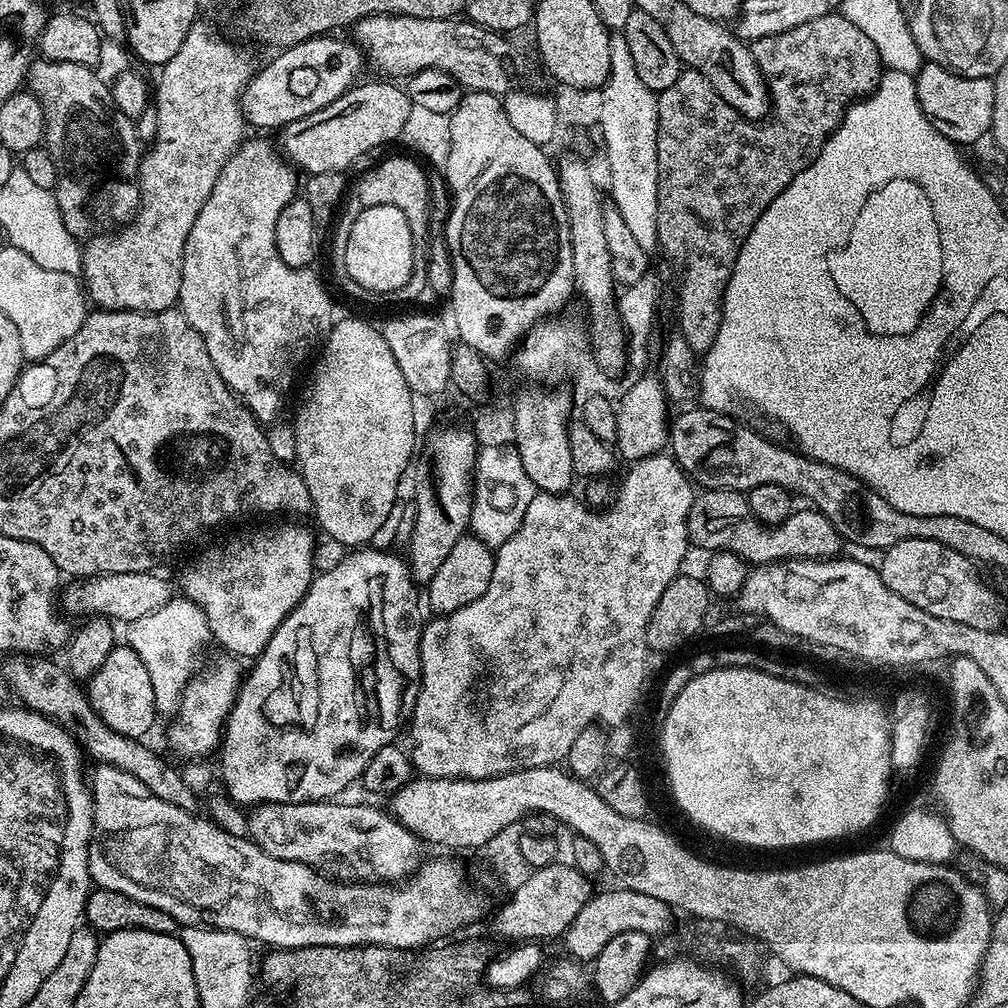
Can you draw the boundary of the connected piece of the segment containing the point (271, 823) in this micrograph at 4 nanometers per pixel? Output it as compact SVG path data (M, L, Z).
M339 801L314 803L274 803L257 805L248 820L247 835L271 857L302 862L323 875L340 882L400 882L412 875L422 862L419 837L406 830L389 811L364 804L338 804Z

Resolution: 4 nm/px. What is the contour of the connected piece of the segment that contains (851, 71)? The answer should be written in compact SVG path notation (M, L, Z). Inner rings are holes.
M829 14L822 18L814 18L814 22L802 22L802 26L794 26L794 30L786 30L782 34L774 34L773 36L753 40L750 47L765 80L768 82L768 94L772 103L770 112L773 117L776 115L776 120L772 120L773 118L765 119L763 122L747 120L742 114L738 114L738 110L734 110L734 106L722 102L722 98L718 98L718 94L714 94L714 86L710 86L710 82L706 82L706 78L701 72L691 70L681 71L678 82L674 82L674 86L670 86L656 97L657 238L659 240L659 251L661 253L665 252L674 263L680 264L680 327L678 327L678 332L681 336L684 336L690 350L695 354L708 352L718 334L718 326L722 322L724 295L726 294L726 286L730 282L730 274L734 270L734 262L738 258L750 230L764 213L764 209L770 206L770 202L774 198L778 198L778 194L782 194L782 190L786 190L786 186L790 186L793 178L798 174L802 174L802 170L806 170L806 166L810 166L810 162L814 162L814 158L818 158L822 146L828 141L832 131L840 126L840 119L847 112L849 104L857 98L863 98L871 94L877 88L877 84L884 73L881 56L878 54L878 50L875 49L874 42L870 42L870 38L866 38L866 34L862 34L862 30L858 30L858 26L854 26L854 22L850 22L843 14Z

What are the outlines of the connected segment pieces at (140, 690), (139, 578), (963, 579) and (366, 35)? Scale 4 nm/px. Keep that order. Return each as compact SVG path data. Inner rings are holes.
M115 646L110 650L102 666L99 666L97 672L87 681L86 693L106 726L126 738L139 740L146 737L152 723L158 720L150 673L146 671L142 658L138 658L138 654L134 654L134 650L127 646Z
M155 571L106 574L105 576L89 576L79 582L69 583L72 585L68 589L65 587L62 592L63 611L99 614L113 622L119 622L119 620L131 622L138 618L146 618L146 614L154 614L154 610L162 610L162 606L166 606L174 598L173 581L171 584L170 581L156 575Z
M903 540L885 551L885 562L879 570L880 576L894 594L906 598L918 610L926 610L926 614L934 614L934 618L942 618L950 622L962 622L966 626L978 626L978 630L997 630L1004 620L1004 604L1000 596L988 584L980 581L980 576L975 572L973 561L962 554L954 554L946 546L929 540Z
M367 16L354 25L354 43L366 57L369 69L381 72L384 78L407 78L418 70L437 68L446 70L450 78L460 83L460 87L468 92L489 92L501 98L513 91L516 75L520 72L520 60L512 56L512 44L507 35L492 32L473 24L467 18L451 20L435 20L434 18L410 18L409 16Z

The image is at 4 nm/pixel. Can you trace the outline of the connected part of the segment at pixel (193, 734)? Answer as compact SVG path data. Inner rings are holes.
M224 658L213 666L209 672L195 677L185 688L180 701L176 724L168 728L168 744L184 758L208 758L220 747L224 735L224 722L228 719L230 710L236 705L236 696L240 693L242 671L235 659Z

